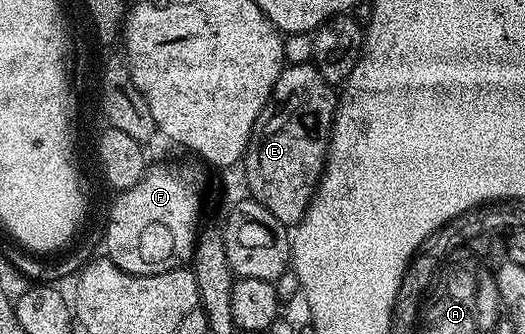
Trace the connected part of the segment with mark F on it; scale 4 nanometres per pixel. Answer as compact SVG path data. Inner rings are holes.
M151 168L149 171L142 174L142 178L134 184L130 189L123 189L123 191L119 192L114 202L110 205L110 222L106 225L106 249L104 249L105 256L110 258L112 263L116 263L116 267L120 267L126 273L135 273L136 276L142 277L145 273L153 273L155 272L156 265L154 265L154 261L158 261L162 257L162 233L161 229L166 232L166 245L170 248L170 257L171 262L174 263L186 263L191 260L194 256L194 248L195 242L198 241L200 237L200 230L198 231L198 193L193 189L192 186L189 185L188 182L185 181L184 178L181 177L178 173L169 173L166 169L154 169Z

